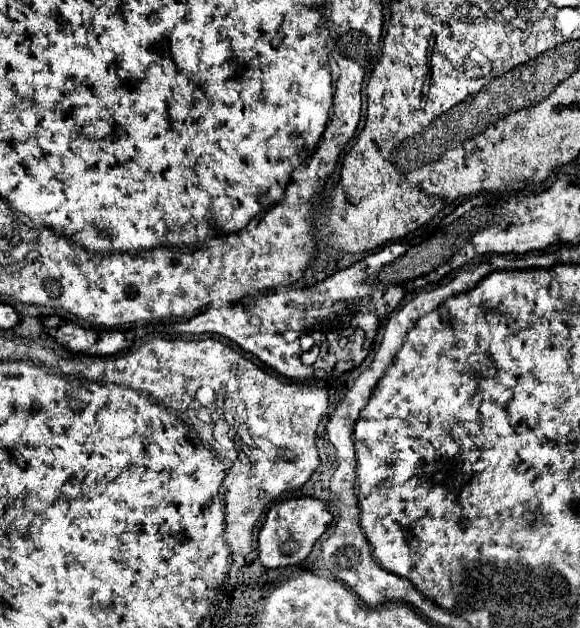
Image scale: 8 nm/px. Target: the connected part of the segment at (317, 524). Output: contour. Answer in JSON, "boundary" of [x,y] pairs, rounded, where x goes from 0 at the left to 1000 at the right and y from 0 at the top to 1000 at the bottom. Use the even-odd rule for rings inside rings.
{"boundary":[[[522,790],[522,793],[498,793],[488,796],[460,815],[460,828],[447,847],[447,892],[457,904],[488,904],[502,898],[522,895],[547,857],[564,844],[567,831],[574,828],[564,799],[540,793],[540,790]]]}

